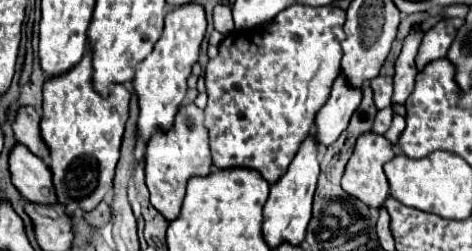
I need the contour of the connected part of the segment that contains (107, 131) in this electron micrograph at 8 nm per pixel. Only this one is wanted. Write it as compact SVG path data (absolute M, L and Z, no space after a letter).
M87 48L87 52L83 54L83 60L75 68L71 68L69 72L63 72L63 76L59 76L59 80L47 80L43 84L41 136L51 150L49 166L53 172L57 200L67 206L67 214L73 216L77 210L83 210L83 212L93 210L105 198L105 194L111 190L115 164L119 160L123 130L125 130L125 124L129 118L129 100L131 100L131 92L123 84L113 84L111 92L107 96L99 96L99 92L95 92L91 48Z

